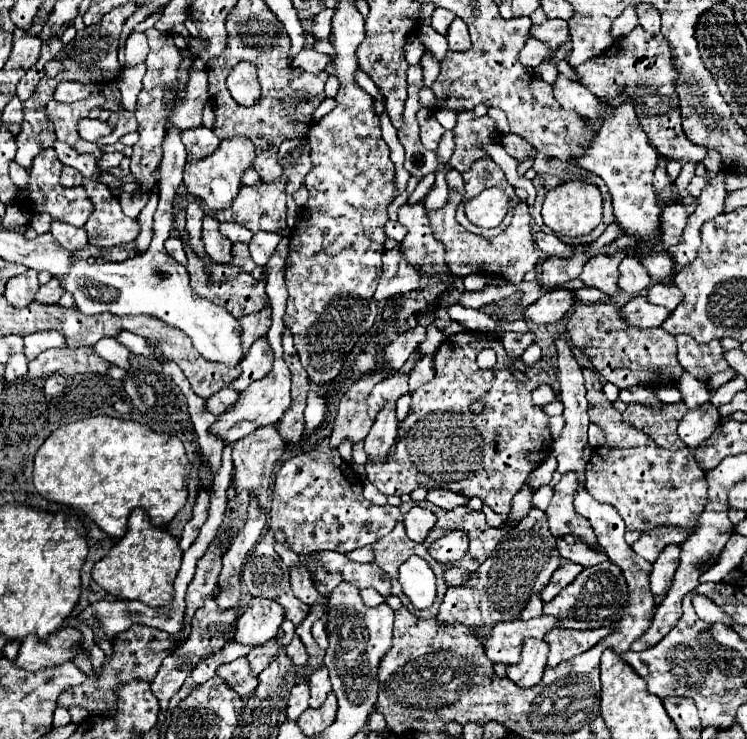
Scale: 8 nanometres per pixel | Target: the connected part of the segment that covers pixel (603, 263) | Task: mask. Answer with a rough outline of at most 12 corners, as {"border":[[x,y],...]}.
{"border":[[626,251],[594,255],[580,273],[588,287],[620,291],[618,265]]}

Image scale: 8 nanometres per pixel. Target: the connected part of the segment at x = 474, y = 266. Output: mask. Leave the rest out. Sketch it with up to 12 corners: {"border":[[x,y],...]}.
{"border":[[446,173],[448,205],[430,211],[434,237],[458,277],[478,273],[520,283],[538,265],[524,201],[496,237],[456,219],[462,175]]}

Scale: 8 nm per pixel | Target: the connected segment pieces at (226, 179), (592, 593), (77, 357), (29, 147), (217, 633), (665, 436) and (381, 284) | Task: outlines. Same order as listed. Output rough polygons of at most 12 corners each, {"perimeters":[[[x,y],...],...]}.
{"perimeters":[[[236,135],[194,159],[184,185],[210,211],[232,205],[256,147]],[[612,561],[586,567],[544,605],[570,629],[610,627],[628,609]],[[92,347],[48,349],[28,363],[32,377],[108,373]],[[28,103],[14,161],[30,167],[56,141],[44,107]],[[214,597],[194,613],[190,637],[164,659],[172,683],[234,637],[238,607],[220,611]],[[680,401],[662,411],[630,403],[622,419],[662,449],[684,449],[676,435],[688,407]],[[384,251],[374,299],[394,299],[430,281],[400,257]]]}

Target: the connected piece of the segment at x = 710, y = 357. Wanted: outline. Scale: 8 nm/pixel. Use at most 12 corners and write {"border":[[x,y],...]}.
{"border":[[676,335],[678,361],[696,379],[726,371],[720,341]]}

